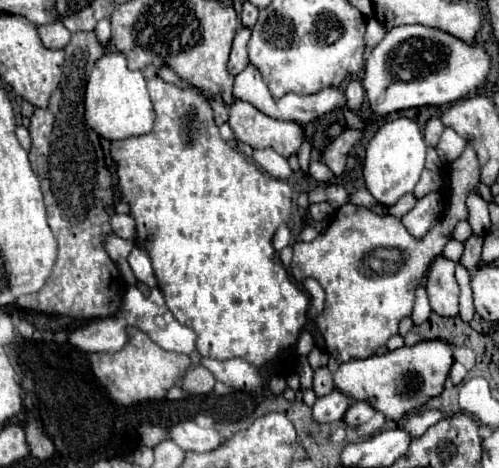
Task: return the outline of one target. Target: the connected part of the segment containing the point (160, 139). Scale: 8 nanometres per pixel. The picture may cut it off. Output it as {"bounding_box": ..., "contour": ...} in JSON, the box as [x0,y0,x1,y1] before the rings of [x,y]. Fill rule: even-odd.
{"bounding_box":[110,76,310,368],"contour":[[[158,76],[150,78],[146,84],[148,84],[148,92],[150,92],[154,112],[156,112],[154,128],[144,136],[132,136],[132,138],[116,140],[116,142],[110,144],[110,156],[116,162],[120,200],[130,206],[130,216],[136,220],[136,246],[140,246],[148,252],[154,274],[156,274],[156,280],[158,280],[158,288],[162,290],[162,294],[166,298],[166,306],[170,308],[174,318],[182,326],[188,326],[196,332],[196,336],[198,336],[196,338],[196,350],[200,352],[200,356],[214,358],[214,360],[242,358],[242,360],[250,362],[254,368],[260,368],[266,362],[270,362],[282,348],[288,348],[288,346],[296,344],[296,340],[300,336],[300,330],[306,324],[306,312],[308,312],[308,306],[310,306],[308,294],[304,294],[296,284],[290,282],[290,278],[288,278],[282,264],[274,262],[272,236],[276,234],[280,224],[288,224],[288,218],[290,218],[290,212],[292,212],[292,188],[288,186],[288,182],[278,180],[278,178],[270,178],[266,172],[260,172],[258,166],[248,162],[228,142],[222,140],[222,136],[218,132],[218,126],[214,124],[214,118],[212,118],[212,108],[196,88],[182,90],[174,84],[164,82]]]}

